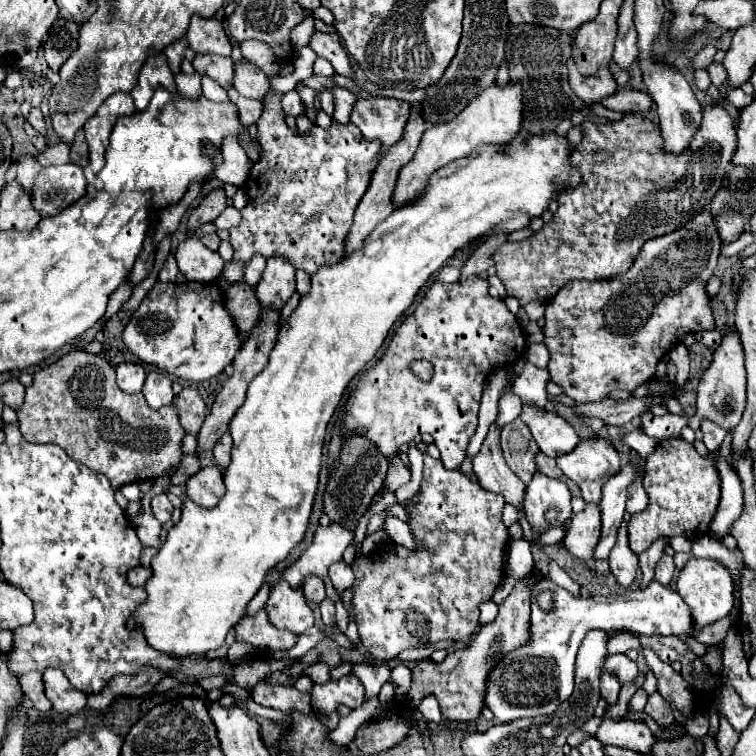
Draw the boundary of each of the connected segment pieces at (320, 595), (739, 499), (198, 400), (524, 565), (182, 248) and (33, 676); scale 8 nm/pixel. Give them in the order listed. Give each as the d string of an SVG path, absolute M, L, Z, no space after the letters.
M308 578L308 582L304 582L304 594L306 594L306 600L308 602L314 602L314 604L320 604L326 594L324 594L324 582L320 582L320 578Z
M720 458L716 462L716 468L722 478L722 498L720 498L718 510L714 514L714 520L710 524L710 530L712 532L722 530L722 534L724 534L728 530L728 526L742 514L744 492L742 492L740 480L736 478L736 472L732 470L728 458Z
M184 388L174 398L174 404L180 410L178 414L180 414L180 422L182 422L184 430L188 434L198 434L206 414L208 414L208 408L206 408L202 396L196 390L192 390L192 388Z
M522 538L507 546L505 571L516 580L528 581L531 578L530 565L534 565L531 545Z
M186 238L176 250L180 272L192 282L212 282L220 276L224 260L218 252L208 250L198 238Z
M28 672L24 674L24 678L20 678L20 686L24 696L32 702L32 706L40 712L48 712L52 706L48 702L48 698L44 696L44 682L42 682L42 674L40 672Z

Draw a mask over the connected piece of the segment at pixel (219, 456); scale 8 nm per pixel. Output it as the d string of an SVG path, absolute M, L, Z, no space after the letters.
M224 434L222 438L220 438L220 442L216 442L216 446L214 446L214 460L216 460L216 464L224 470L224 468L228 468L228 464L230 464L230 452L232 452L232 436L230 434Z

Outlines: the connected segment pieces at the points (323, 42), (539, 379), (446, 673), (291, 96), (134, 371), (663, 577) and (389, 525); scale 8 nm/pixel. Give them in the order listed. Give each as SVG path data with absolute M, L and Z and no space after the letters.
M314 32L308 46L316 52L316 56L328 60L336 74L342 74L342 76L348 76L352 74L352 66L348 62L348 56L346 56L346 50L344 46L340 44L340 36L336 32L328 34L328 32Z
M524 360L524 368L514 380L514 392L516 396L520 396L522 404L544 408L548 404L548 392L546 392L548 382L550 374L547 368L536 368L532 366L530 360Z
M532 578L532 582L516 582L514 590L500 604L496 620L482 626L466 648L448 654L440 664L434 660L418 662L412 668L412 686L408 690L408 702L416 708L422 702L422 698L432 694L440 704L444 720L450 722L476 720L480 716L480 710L484 708L484 690L492 666L496 666L496 662L500 662L504 654L530 642L530 588L534 582L538 582L538 578Z
M296 90L286 92L286 94L282 96L282 110L284 110L286 116L294 116L294 118L298 118L300 114L304 114L306 106L304 106L304 102L300 100L300 96L298 96Z
M122 362L116 368L116 376L118 376L118 386L120 390L128 392L128 394L136 394L142 390L144 380L146 380L146 370L140 364L128 364Z
M664 554L662 558L660 558L660 562L656 564L656 580L662 584L662 586L668 586L670 584L670 580L672 580L672 576L674 576L674 560L672 560L672 556L668 556L668 554Z
M388 516L388 518L386 518L386 532L388 532L388 536L392 538L394 544L400 544L400 546L404 546L404 548L408 548L408 550L420 548L420 544L416 542L410 526L408 526L406 522L402 522L400 518Z

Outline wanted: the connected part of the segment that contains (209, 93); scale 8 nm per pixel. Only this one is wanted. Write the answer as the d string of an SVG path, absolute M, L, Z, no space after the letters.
M202 76L202 94L212 102L228 102L228 92L208 76Z

